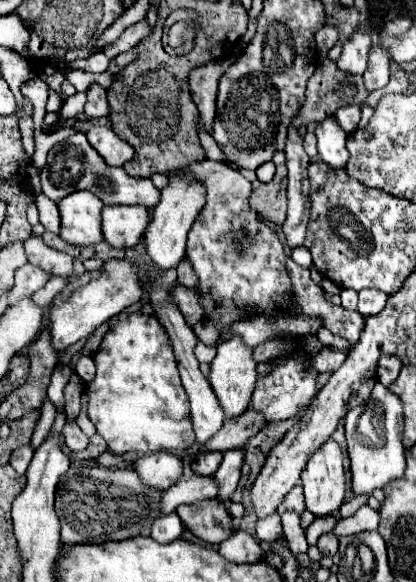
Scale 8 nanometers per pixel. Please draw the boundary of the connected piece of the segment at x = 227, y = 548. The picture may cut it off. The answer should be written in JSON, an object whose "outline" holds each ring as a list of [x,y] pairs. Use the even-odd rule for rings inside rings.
{"outline":[[[238,530],[234,536],[224,540],[218,546],[218,552],[228,562],[234,562],[234,564],[254,564],[254,562],[260,562],[264,558],[260,544],[244,530]]]}

